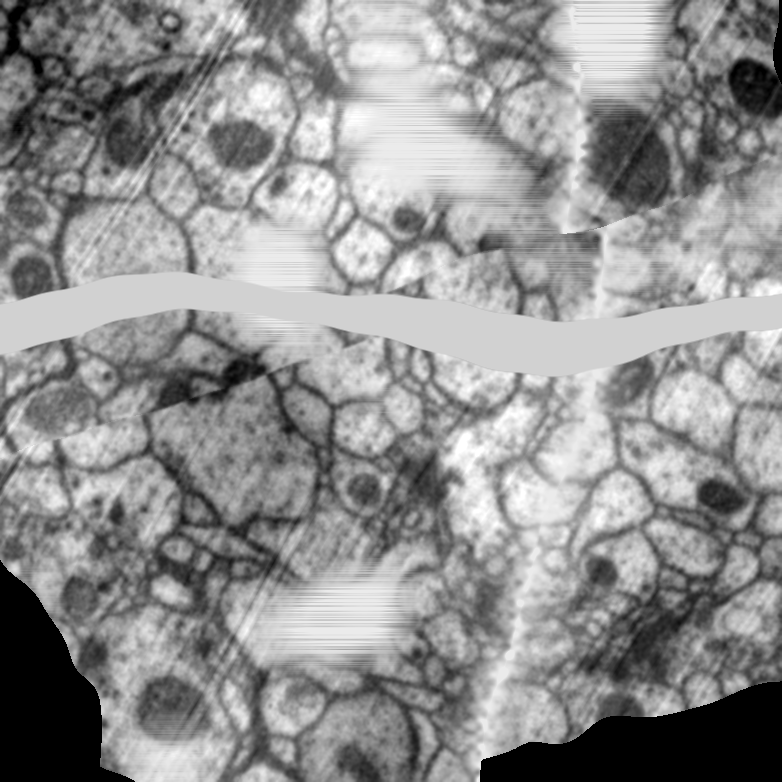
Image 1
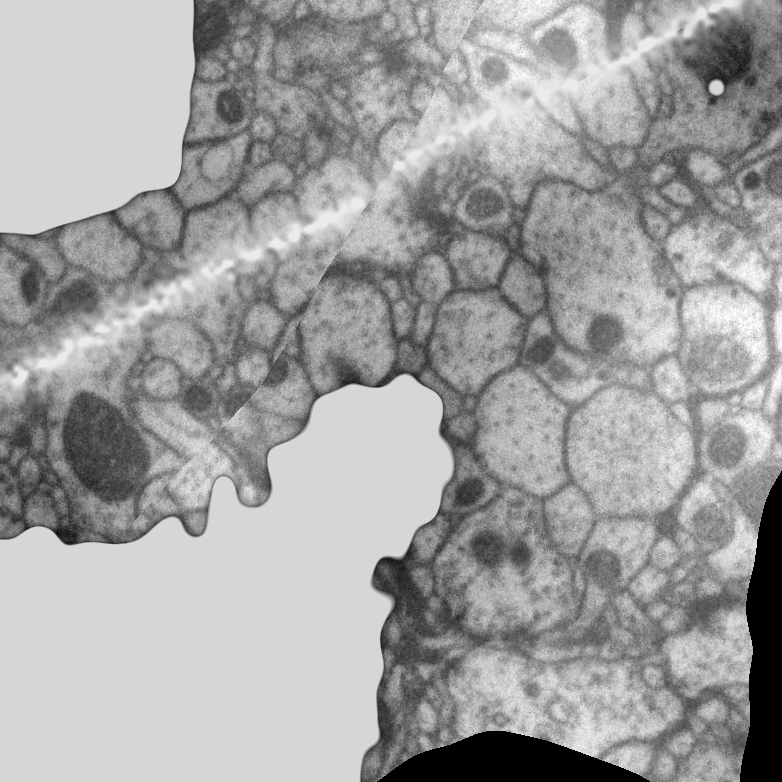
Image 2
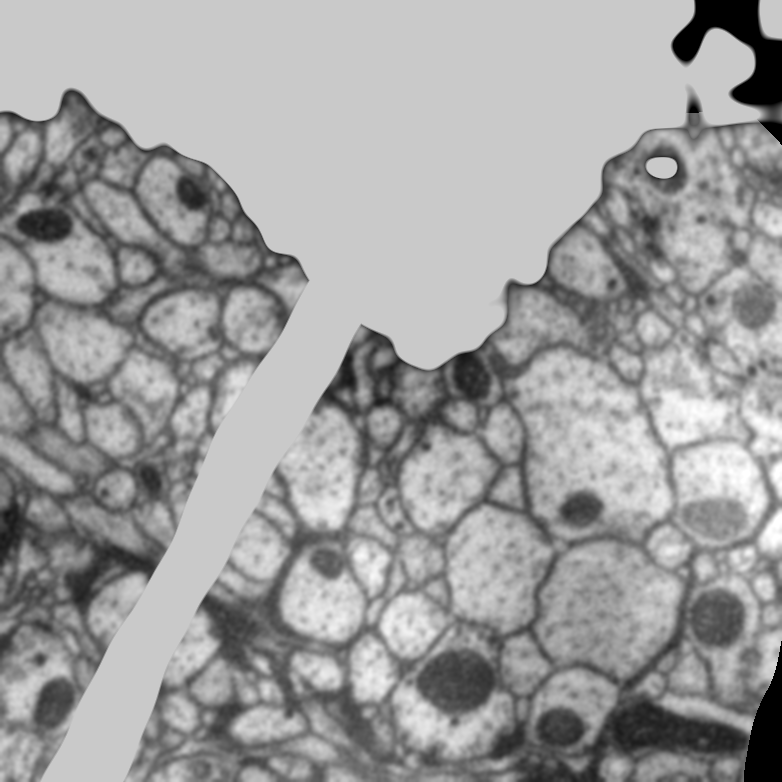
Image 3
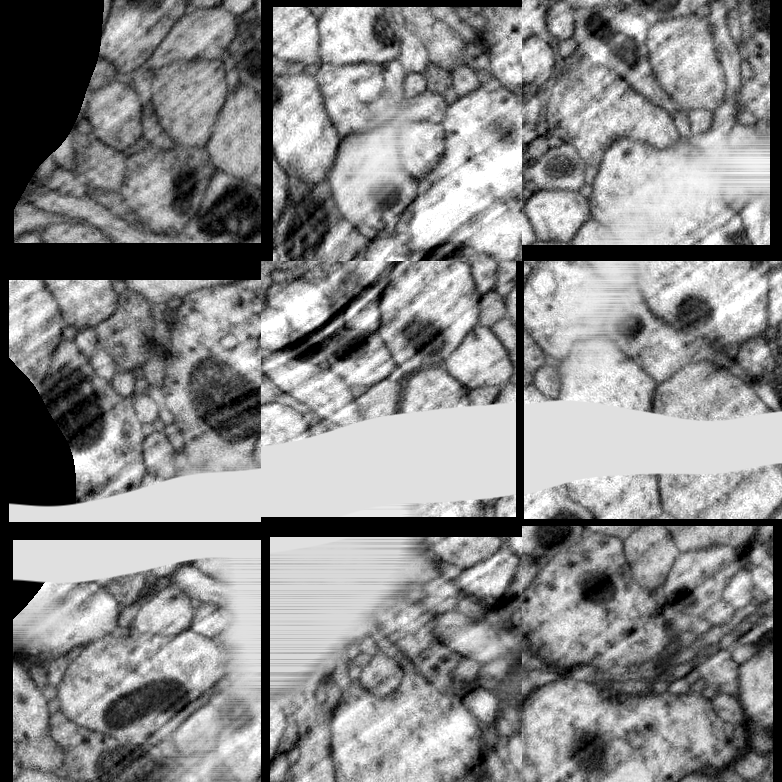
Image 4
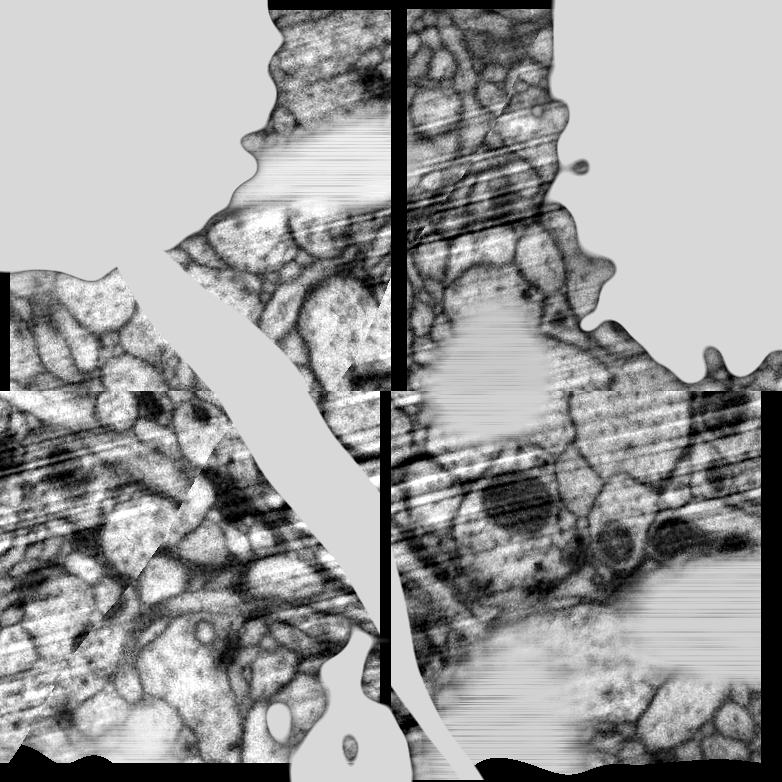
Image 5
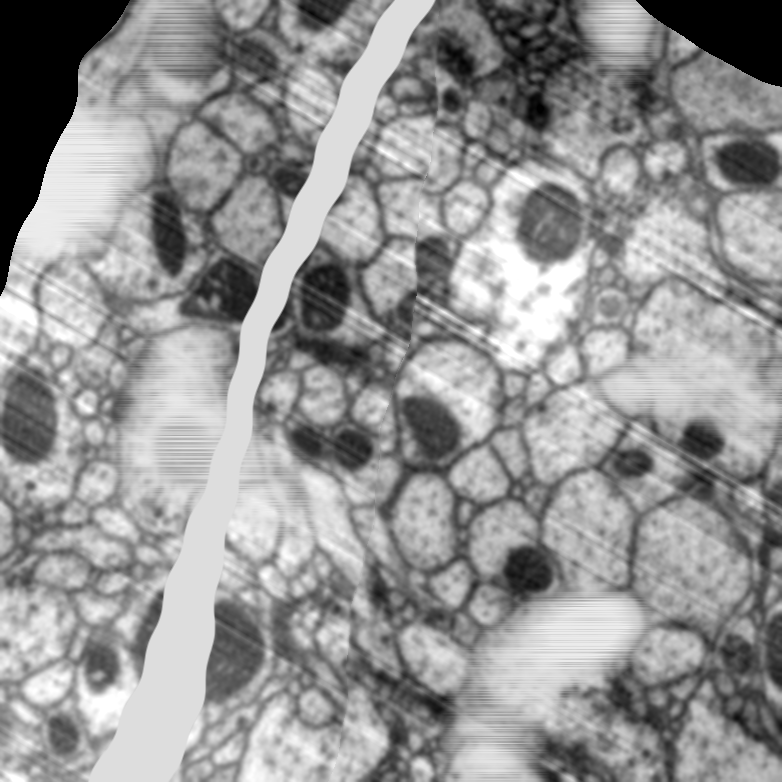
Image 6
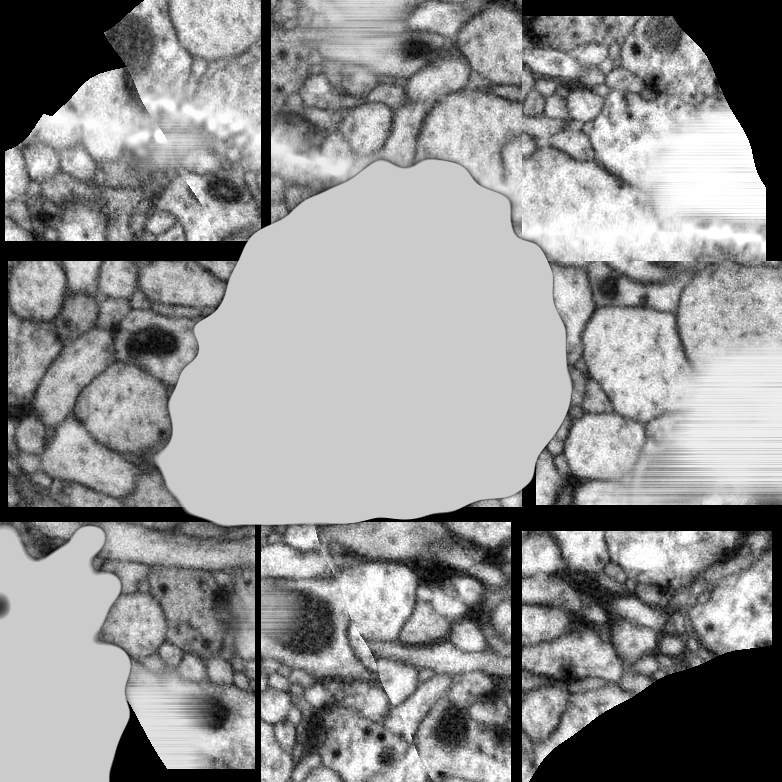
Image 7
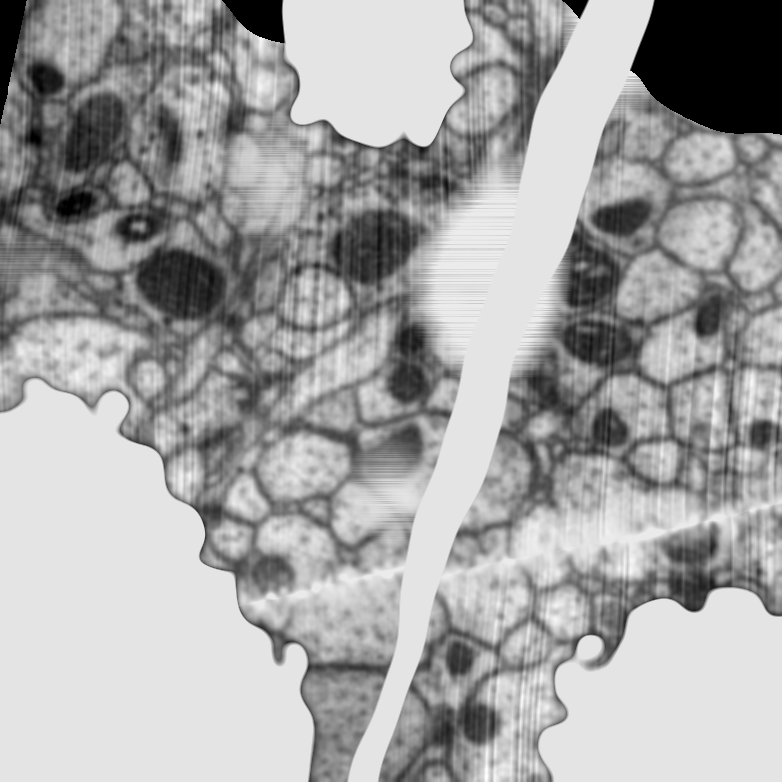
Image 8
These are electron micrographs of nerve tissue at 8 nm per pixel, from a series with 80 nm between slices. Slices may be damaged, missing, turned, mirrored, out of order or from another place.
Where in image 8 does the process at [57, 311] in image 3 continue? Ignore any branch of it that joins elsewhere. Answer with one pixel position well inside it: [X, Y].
[652, 286]

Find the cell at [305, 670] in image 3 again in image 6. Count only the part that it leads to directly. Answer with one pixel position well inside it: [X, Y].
[451, 585]

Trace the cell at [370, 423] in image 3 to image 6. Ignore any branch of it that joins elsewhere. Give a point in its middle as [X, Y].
[563, 365]

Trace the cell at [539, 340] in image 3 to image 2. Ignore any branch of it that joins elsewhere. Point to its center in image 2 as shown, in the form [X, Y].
[525, 147]

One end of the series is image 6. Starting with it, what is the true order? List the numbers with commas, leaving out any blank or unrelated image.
6, 8, 4, 2, 1, 7, 5, 3

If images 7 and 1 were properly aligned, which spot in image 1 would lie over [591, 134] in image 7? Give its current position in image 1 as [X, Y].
[180, 517]

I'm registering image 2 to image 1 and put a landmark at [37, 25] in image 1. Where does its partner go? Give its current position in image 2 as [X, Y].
[663, 718]

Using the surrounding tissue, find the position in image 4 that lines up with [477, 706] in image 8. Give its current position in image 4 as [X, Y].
[676, 308]

